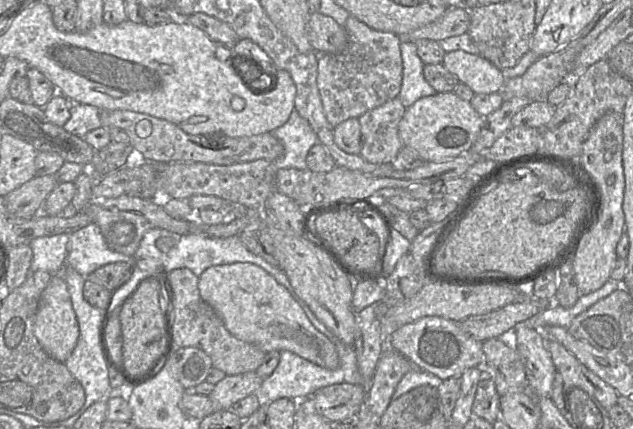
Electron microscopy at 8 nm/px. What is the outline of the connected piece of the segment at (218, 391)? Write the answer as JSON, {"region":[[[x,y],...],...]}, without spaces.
{"region":[[[250,371],[237,375],[226,375],[214,385],[209,397],[214,403],[215,410],[227,410],[237,401],[259,392],[263,379]]]}

